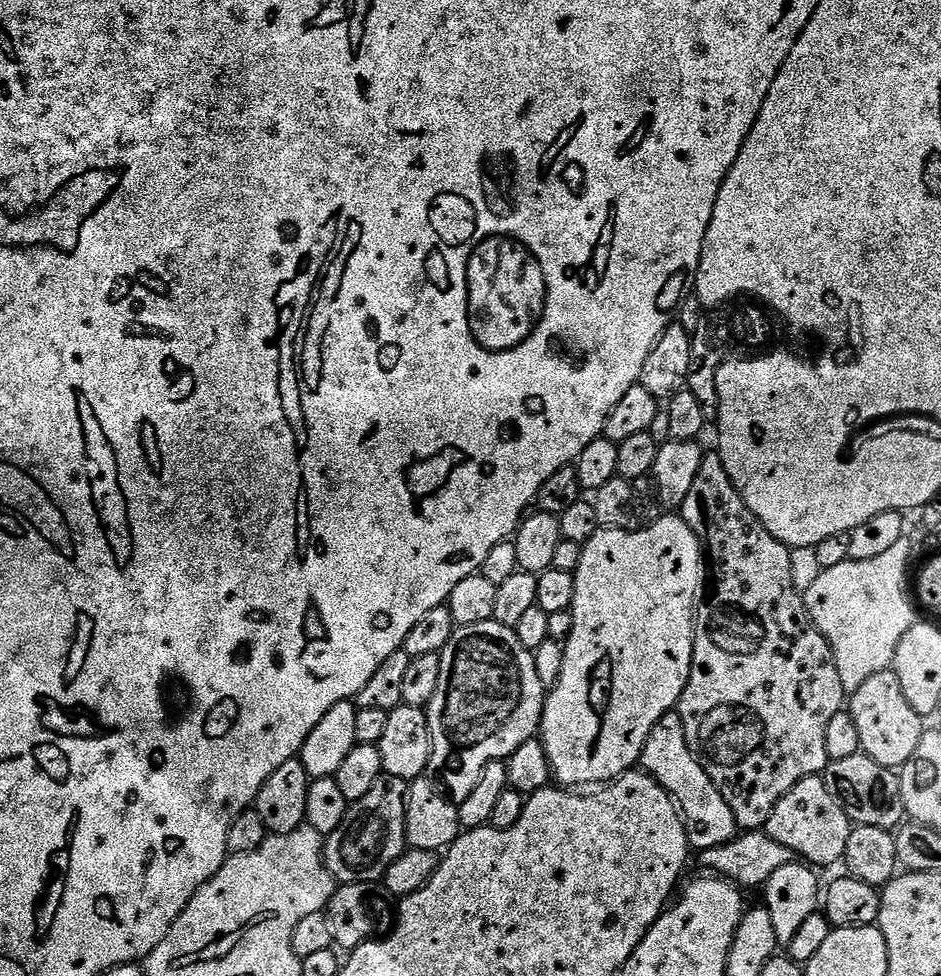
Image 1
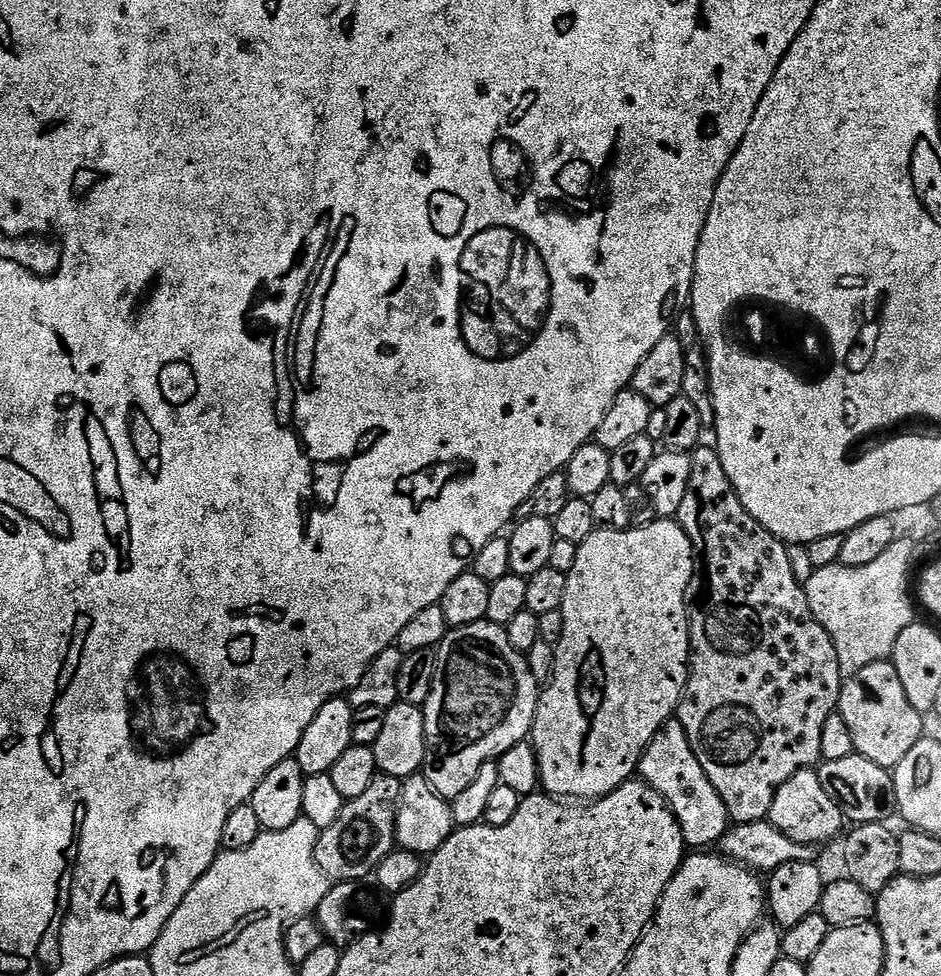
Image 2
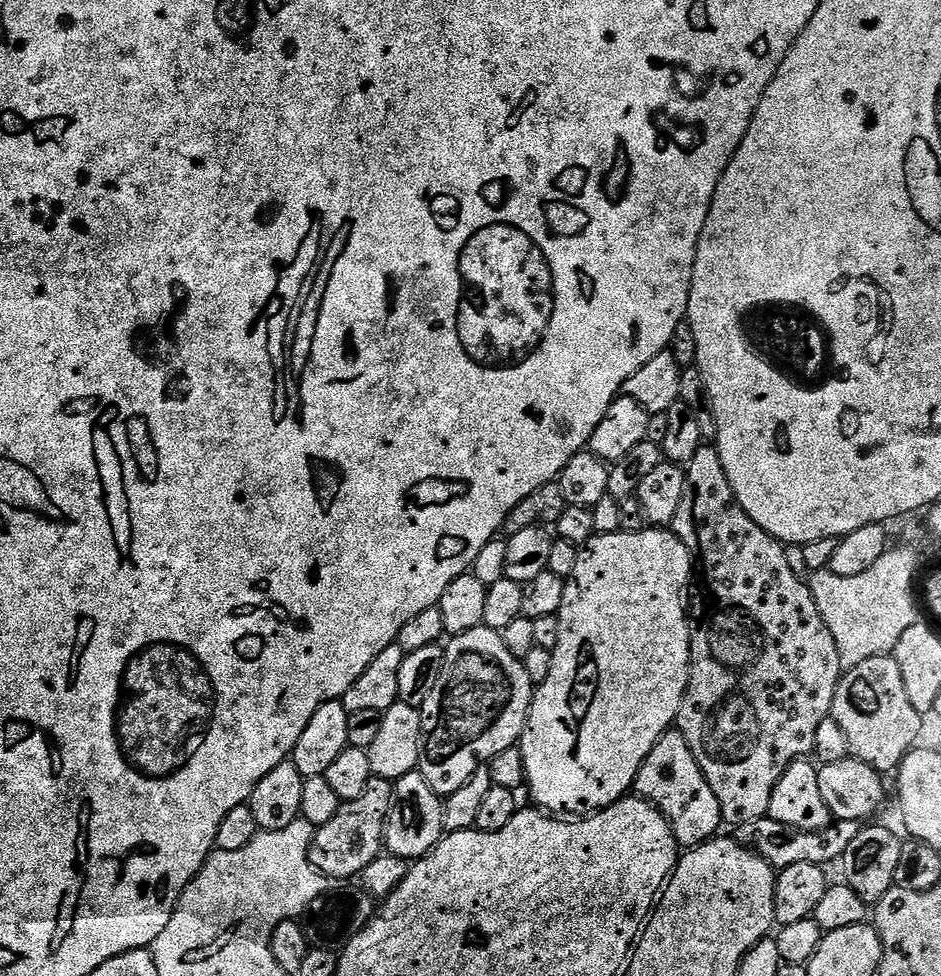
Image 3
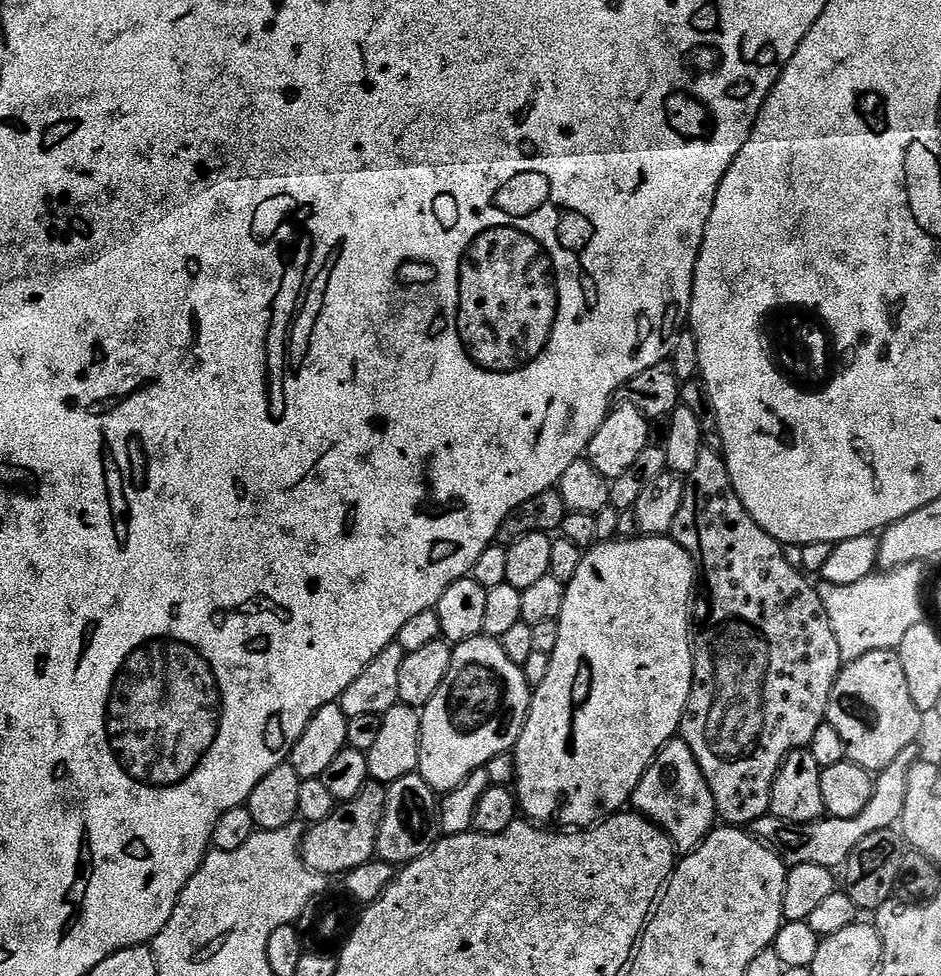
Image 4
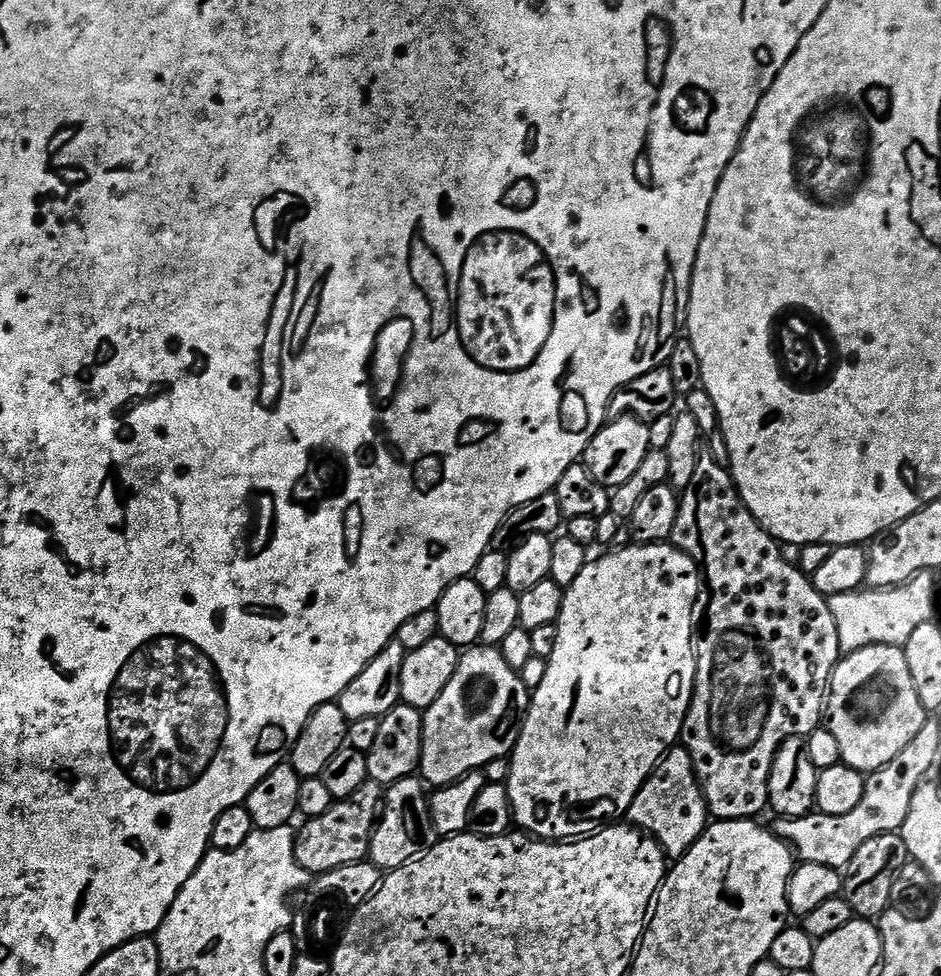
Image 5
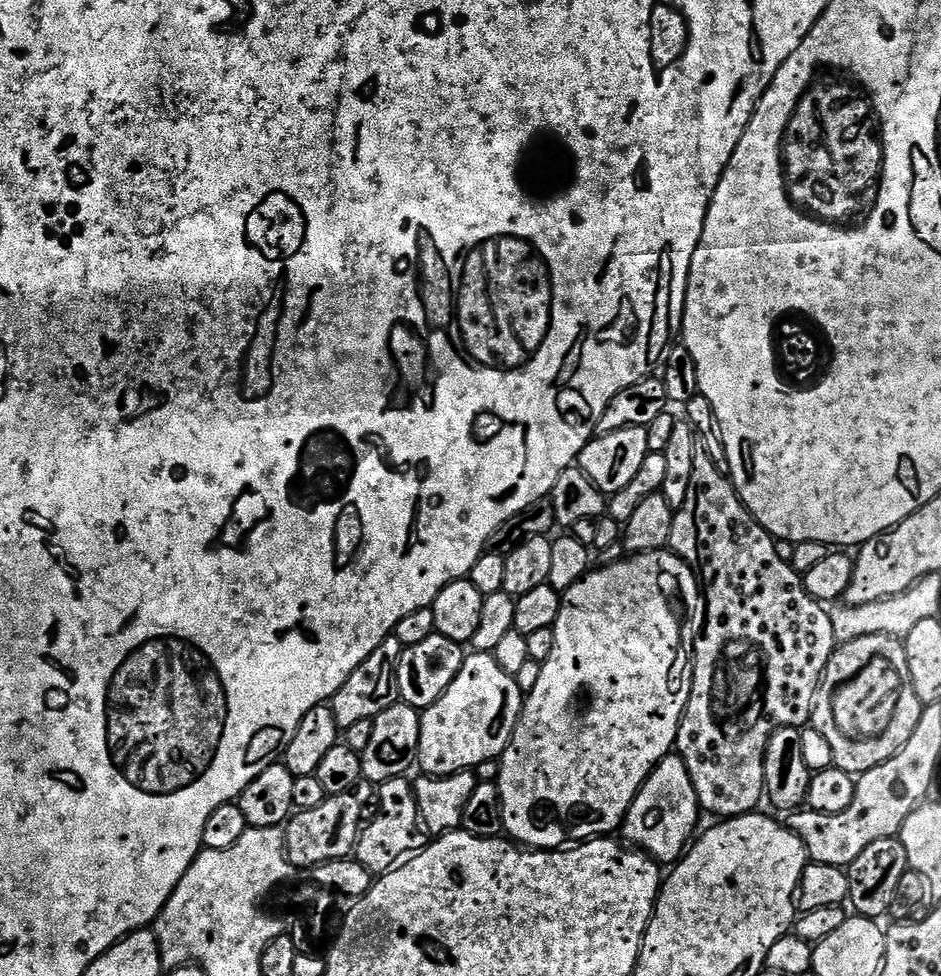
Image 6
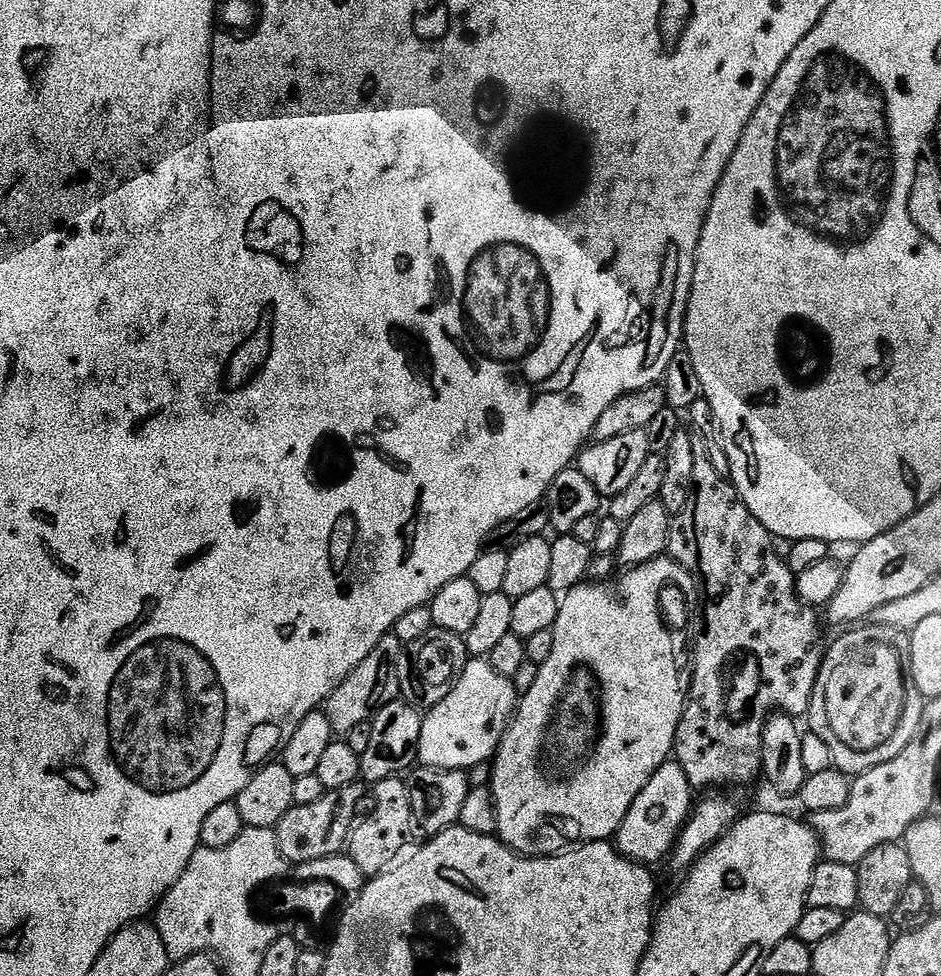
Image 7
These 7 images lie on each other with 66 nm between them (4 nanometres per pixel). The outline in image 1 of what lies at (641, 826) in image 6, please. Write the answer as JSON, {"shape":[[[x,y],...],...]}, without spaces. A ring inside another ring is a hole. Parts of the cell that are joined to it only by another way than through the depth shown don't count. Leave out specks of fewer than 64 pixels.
{"shape":[[[679,711],[668,712],[654,730],[650,730],[650,738],[646,738],[646,746],[640,755],[639,767],[656,779],[676,801],[684,818],[689,849],[722,846],[738,835],[734,810],[726,806],[726,798],[722,798],[722,794],[718,794],[718,786],[710,782],[710,774],[706,774],[700,757],[690,750],[686,742],[686,726],[682,726]]]}

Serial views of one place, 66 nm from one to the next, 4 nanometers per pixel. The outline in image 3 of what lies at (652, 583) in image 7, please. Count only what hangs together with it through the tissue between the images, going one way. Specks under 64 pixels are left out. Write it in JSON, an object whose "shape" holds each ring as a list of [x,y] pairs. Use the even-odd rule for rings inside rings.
{"shape":[[[647,526],[640,532],[601,532],[592,537],[580,548],[578,563],[574,566],[574,574],[566,577],[562,606],[558,613],[560,629],[558,630],[558,646],[552,652],[550,675],[535,689],[532,705],[528,711],[528,724],[520,738],[519,748],[524,759],[524,778],[526,792],[532,795],[531,803],[535,807],[560,818],[567,814],[572,818],[583,818],[593,812],[601,812],[614,802],[623,800],[633,791],[636,775],[646,762],[646,754],[654,750],[658,738],[669,731],[676,723],[676,715],[684,701],[688,689],[688,674],[692,670],[692,629],[690,627],[690,608],[684,599],[689,599],[690,585],[694,580],[694,557],[688,547],[676,537],[675,532],[660,526]]]}

